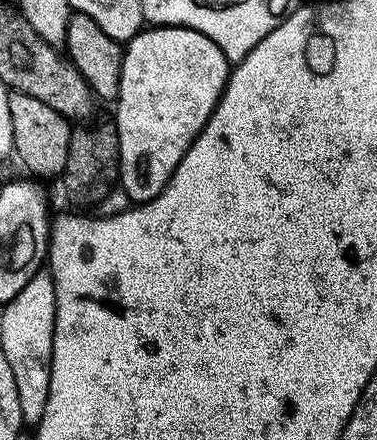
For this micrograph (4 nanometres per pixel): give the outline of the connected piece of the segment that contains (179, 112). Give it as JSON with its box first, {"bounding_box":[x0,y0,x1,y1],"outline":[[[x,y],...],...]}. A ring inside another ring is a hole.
{"bounding_box":[118,31,234,205],"outline":[[[173,31],[171,33],[147,33],[141,34],[139,38],[131,44],[128,52],[128,76],[124,89],[124,98],[118,107],[118,122],[120,124],[120,173],[118,176],[119,186],[124,186],[124,191],[136,205],[147,205],[159,199],[160,194],[172,183],[172,178],[180,171],[183,165],[192,156],[192,150],[197,143],[207,135],[208,130],[216,121],[216,116],[224,109],[224,104],[228,102],[234,86],[234,64],[232,59],[214,41],[210,41],[201,35],[193,35],[187,31]]]}

